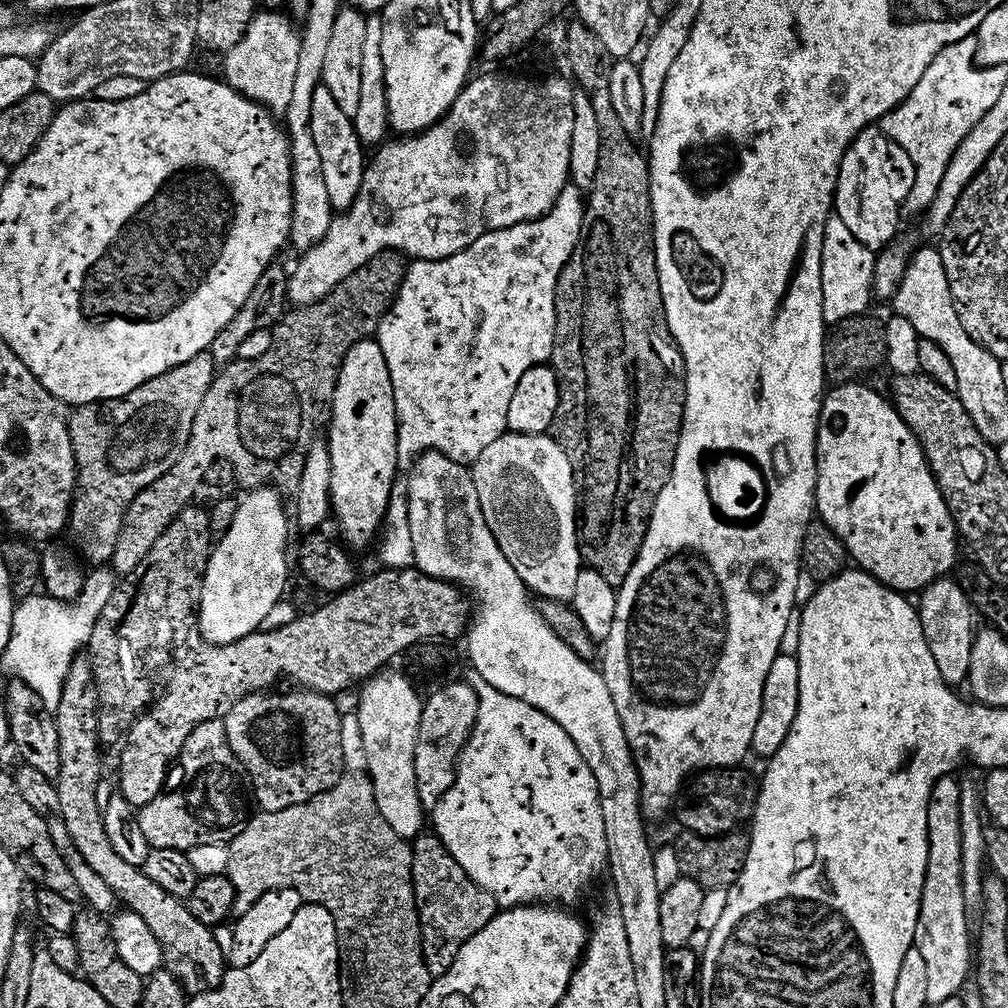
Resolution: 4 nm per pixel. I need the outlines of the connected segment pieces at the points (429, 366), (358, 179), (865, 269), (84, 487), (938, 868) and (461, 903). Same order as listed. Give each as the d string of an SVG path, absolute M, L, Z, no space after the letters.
M566 190L560 195L559 202L550 214L541 220L531 220L518 226L510 226L506 230L487 232L474 246L462 250L445 260L417 260L407 265L404 273L404 285L396 296L396 301L388 309L380 322L378 343L386 358L386 366L390 370L394 402L396 403L396 423L400 425L398 450L401 465L408 466L425 452L441 452L454 462L471 466L493 442L498 442L508 432L508 415L510 402L514 398L514 390L518 390L518 382L522 382L522 374L532 368L539 368L551 361L556 344L556 287L566 265L571 262L572 255L580 244L580 236L584 234L584 218L586 204L581 193L576 190Z
M322 86L314 90L314 106L310 106L310 118L314 142L318 145L318 154L322 154L322 178L326 178L330 202L337 213L343 214L360 197L366 167L365 145L360 143L353 117L342 114L338 101L328 88Z
M833 214L828 220L822 250L822 298L824 299L825 325L835 326L843 320L865 315L874 304L872 283L876 269L877 253L862 246L846 227L842 218Z
M211 351L190 358L182 366L138 386L130 394L117 400L105 401L102 404L86 404L77 407L71 413L68 429L72 435L72 445L76 455L78 473L78 495L72 501L70 513L70 532L76 535L80 543L79 555L92 566L111 565L112 555L116 553L118 538L122 534L122 526L134 498L162 478L181 458L186 450L194 430L194 418L198 410L202 410L202 402L216 381L218 365Z
M955 775L942 778L934 786L928 807L930 858L926 886L920 903L916 948L926 962L928 1004L939 1006L965 991L968 970L974 966L974 940L968 937L970 909L963 896L962 792Z
M421 834L412 844L412 884L416 887L416 909L420 912L420 937L424 943L424 961L434 978L445 976L454 966L462 946L474 938L498 915L496 900L478 886L458 866L447 843L436 836Z

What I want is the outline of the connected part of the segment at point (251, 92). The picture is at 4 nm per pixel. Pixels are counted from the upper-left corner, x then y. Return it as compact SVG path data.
M257 11L238 46L229 48L223 57L222 73L223 79L234 91L267 108L276 118L287 117L290 101L294 98L294 81L298 75L302 39L301 29L295 28L291 24L293 21L281 12Z

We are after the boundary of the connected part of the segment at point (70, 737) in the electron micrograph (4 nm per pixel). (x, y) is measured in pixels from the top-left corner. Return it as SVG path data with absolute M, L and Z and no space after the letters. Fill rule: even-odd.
M92 672L71 673L65 682L61 704L54 711L54 717L58 738L64 742L61 764L68 764L68 772L61 772L56 785L59 790L62 816L66 826L69 827L70 838L74 840L75 846L81 851L86 862L93 867L94 872L109 883L117 899L129 911L138 914L150 930L153 930L160 944L164 944L164 936L172 936L168 928L172 928L172 924L180 920L176 912L184 912L188 908L187 903L168 894L161 886L150 880L141 867L128 864L116 853L106 831L102 802L101 800L99 802L96 794L102 783L102 776L96 773L96 768L92 768L92 772L80 772L80 768L76 768L76 756L80 756L80 752L84 752L84 764L88 764L88 748L92 748L92 752L102 750L98 730L100 699L96 693L96 679L92 677Z

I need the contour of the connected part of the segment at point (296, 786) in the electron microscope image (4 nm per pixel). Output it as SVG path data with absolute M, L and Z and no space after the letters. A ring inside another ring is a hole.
M293 689L279 695L275 692L250 695L224 718L227 742L246 768L255 803L260 803L260 812L277 812L310 802L315 796L329 792L347 771L344 728L338 702L319 692Z

